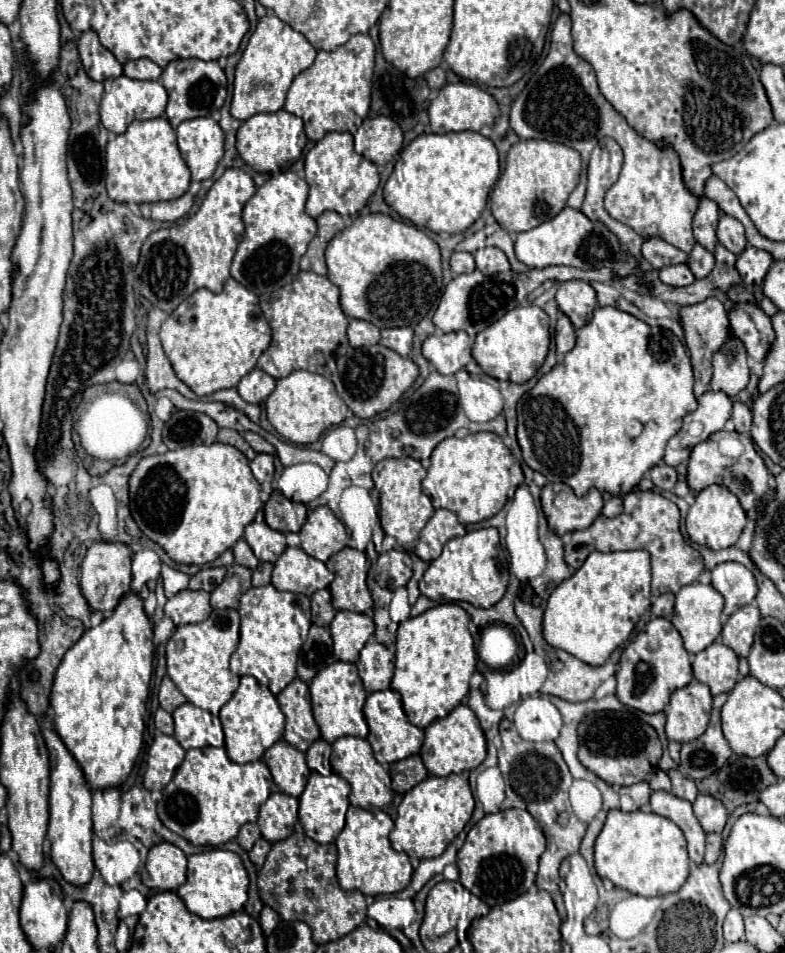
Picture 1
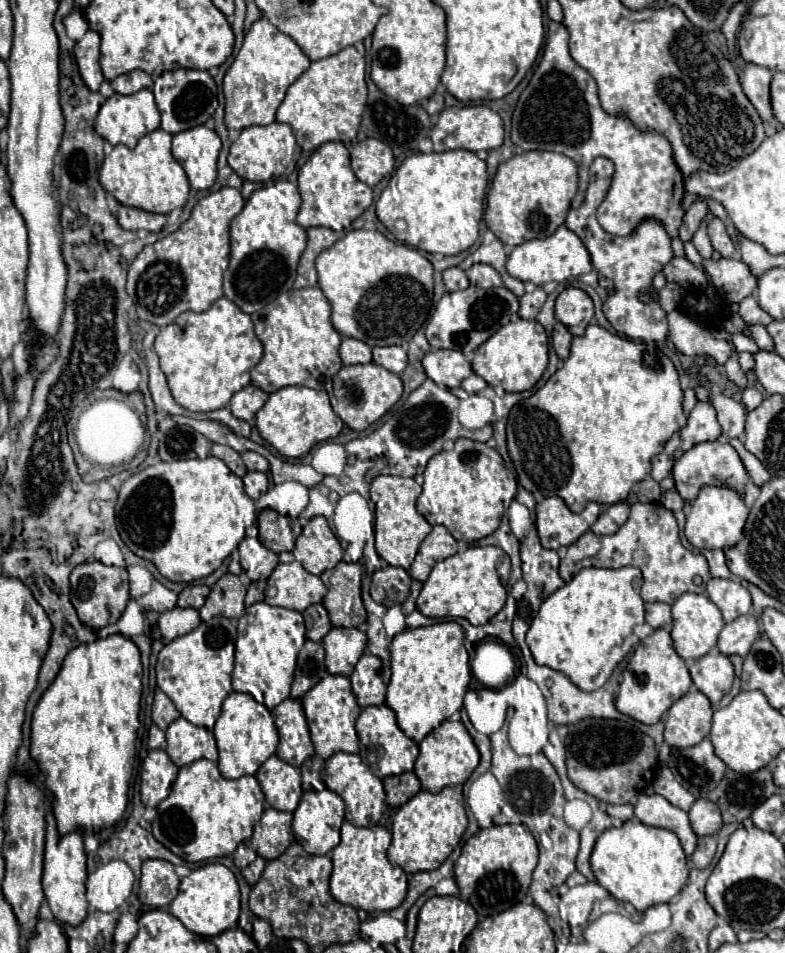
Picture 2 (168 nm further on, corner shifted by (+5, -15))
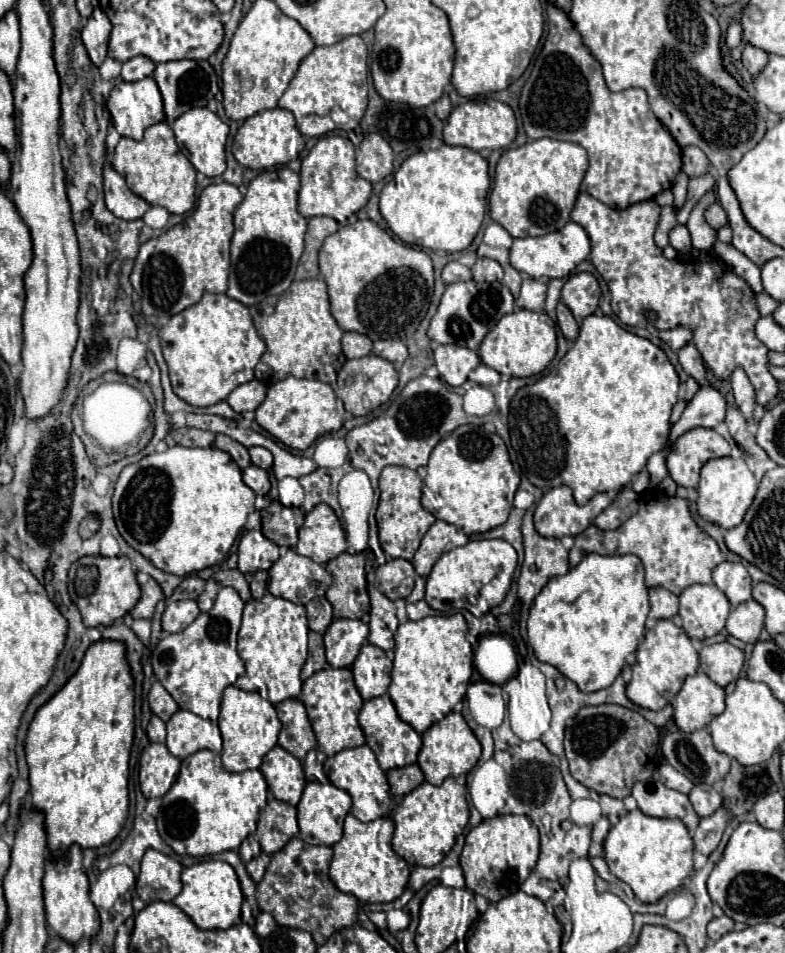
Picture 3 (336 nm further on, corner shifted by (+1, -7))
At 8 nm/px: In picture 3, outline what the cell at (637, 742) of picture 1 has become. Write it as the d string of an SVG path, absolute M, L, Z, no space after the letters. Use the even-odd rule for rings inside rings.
M602 704L602 706L584 706L576 714L574 726L566 730L566 758L570 762L570 774L580 782L586 784L586 788L608 794L612 798L626 798L632 792L632 786L638 780L648 780L656 766L658 766L658 750L660 750L660 730L644 720L638 712L626 710L616 704Z

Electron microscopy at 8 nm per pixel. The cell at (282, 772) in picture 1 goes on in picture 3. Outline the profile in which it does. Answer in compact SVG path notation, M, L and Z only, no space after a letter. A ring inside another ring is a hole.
M274 746L262 760L260 772L266 778L266 784L276 800L288 802L292 806L298 804L306 778L302 772L302 762L294 758L280 746Z

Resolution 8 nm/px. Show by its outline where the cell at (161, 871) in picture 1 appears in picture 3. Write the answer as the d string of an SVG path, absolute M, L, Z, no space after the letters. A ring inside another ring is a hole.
M146 850L142 870L136 880L136 892L144 902L172 902L182 890L182 864L158 850Z

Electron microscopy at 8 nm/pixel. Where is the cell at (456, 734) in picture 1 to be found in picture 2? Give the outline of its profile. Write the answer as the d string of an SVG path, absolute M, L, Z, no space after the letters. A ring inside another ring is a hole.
M446 720L420 742L420 756L416 760L414 774L418 776L422 790L440 792L444 786L464 784L478 766L478 760L480 760L478 750L474 748L472 736L466 732L464 724Z

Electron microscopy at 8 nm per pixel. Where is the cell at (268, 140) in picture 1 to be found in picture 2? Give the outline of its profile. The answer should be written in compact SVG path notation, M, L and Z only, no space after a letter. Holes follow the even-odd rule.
M272 122L268 126L244 128L236 142L230 146L228 164L242 178L250 182L270 182L274 178L288 176L300 158L300 148L292 134L292 128L282 122Z

